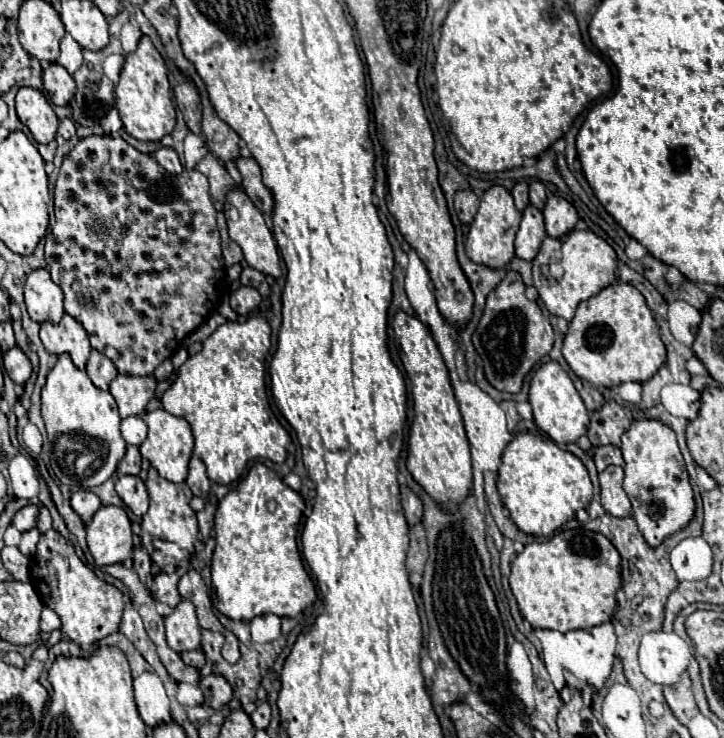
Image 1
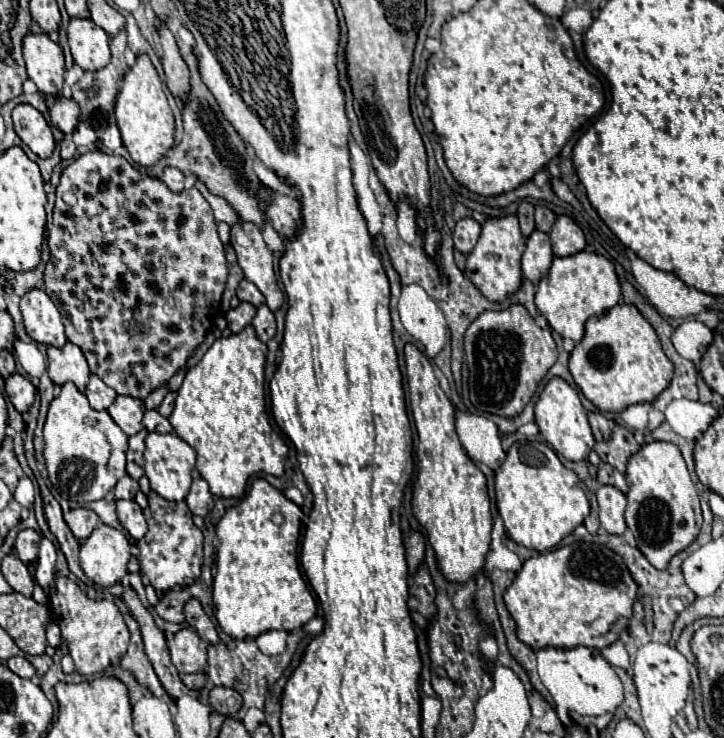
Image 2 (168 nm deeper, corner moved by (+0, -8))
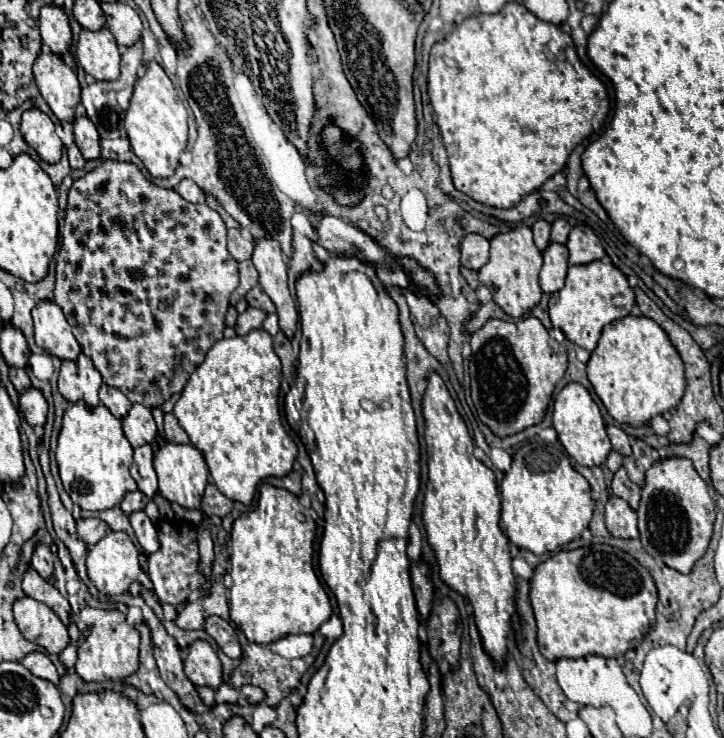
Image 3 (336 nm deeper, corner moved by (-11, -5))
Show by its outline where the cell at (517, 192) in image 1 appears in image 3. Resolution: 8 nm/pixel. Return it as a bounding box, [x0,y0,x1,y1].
[532,220,550,250]

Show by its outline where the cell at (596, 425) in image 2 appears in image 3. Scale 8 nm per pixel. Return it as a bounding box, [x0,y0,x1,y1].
[608,426,632,456]

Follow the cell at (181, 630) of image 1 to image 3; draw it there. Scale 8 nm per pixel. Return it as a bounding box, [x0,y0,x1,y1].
[184,640,222,690]

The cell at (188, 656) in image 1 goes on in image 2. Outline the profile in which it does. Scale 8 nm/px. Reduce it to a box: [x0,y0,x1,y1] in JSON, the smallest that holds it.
[181,673,207,689]

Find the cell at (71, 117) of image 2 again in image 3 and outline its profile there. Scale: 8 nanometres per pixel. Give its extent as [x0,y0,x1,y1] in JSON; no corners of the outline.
[72,118,100,160]

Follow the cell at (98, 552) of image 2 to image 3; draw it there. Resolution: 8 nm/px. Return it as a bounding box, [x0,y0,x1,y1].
[88,532,142,594]

